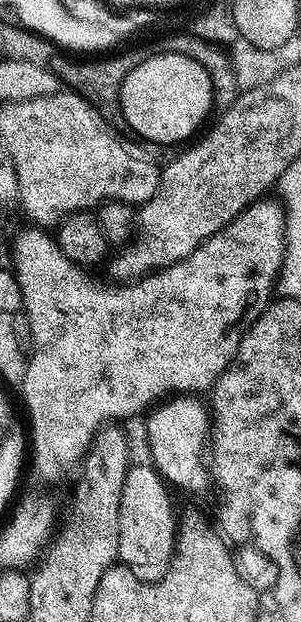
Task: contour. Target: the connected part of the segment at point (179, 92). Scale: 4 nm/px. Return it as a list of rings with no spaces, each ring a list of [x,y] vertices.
[[[156,50],[152,56],[128,67],[125,82],[117,89],[119,109],[123,111],[128,129],[155,144],[182,145],[190,141],[190,136],[208,123],[207,115],[213,112],[215,102],[213,82],[201,62],[193,62],[193,58],[185,54],[162,50]]]

